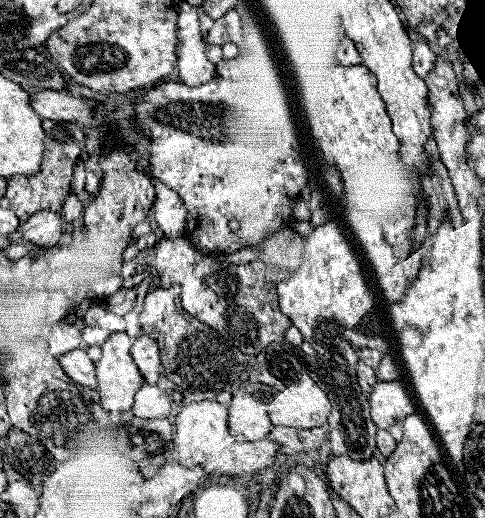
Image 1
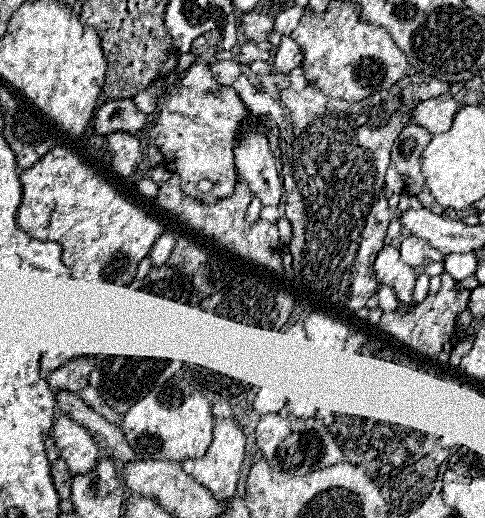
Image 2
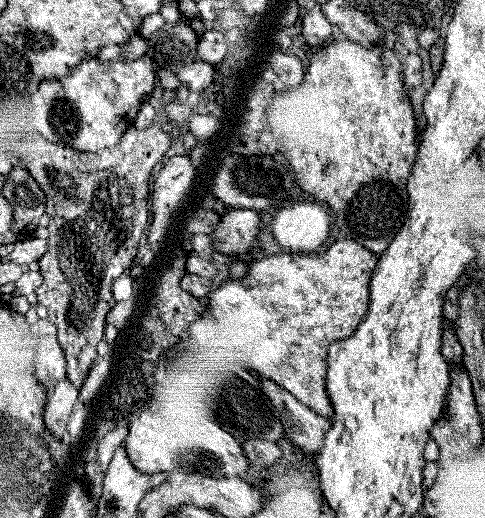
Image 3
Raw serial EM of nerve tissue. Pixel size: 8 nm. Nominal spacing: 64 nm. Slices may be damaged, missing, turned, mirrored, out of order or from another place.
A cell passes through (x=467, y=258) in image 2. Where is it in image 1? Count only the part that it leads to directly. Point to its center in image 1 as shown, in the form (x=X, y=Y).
(x=16, y=250)

